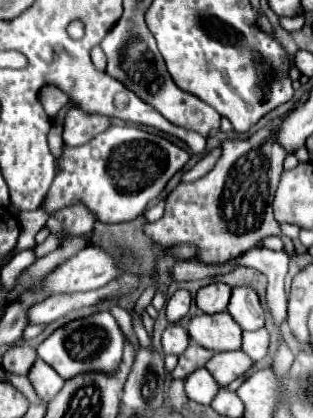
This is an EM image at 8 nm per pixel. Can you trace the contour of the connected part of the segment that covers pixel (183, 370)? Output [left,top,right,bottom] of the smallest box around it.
[172,342,214,378]

